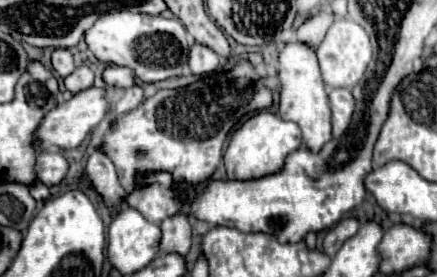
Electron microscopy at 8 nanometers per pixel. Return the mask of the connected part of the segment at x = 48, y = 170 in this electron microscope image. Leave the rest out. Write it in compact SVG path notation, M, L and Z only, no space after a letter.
M42 151L38 155L38 159L36 159L34 171L36 171L36 179L38 181L42 181L44 185L52 187L52 185L58 185L62 181L62 177L66 175L68 163L60 153Z

